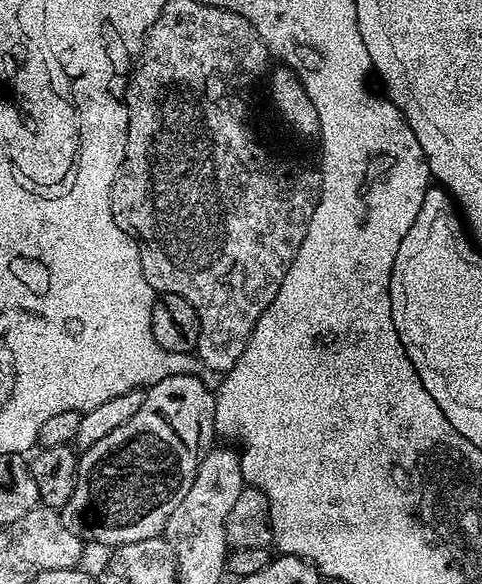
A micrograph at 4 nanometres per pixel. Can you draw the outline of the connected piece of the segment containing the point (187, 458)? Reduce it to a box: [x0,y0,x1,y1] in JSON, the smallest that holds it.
[61,375,217,549]

